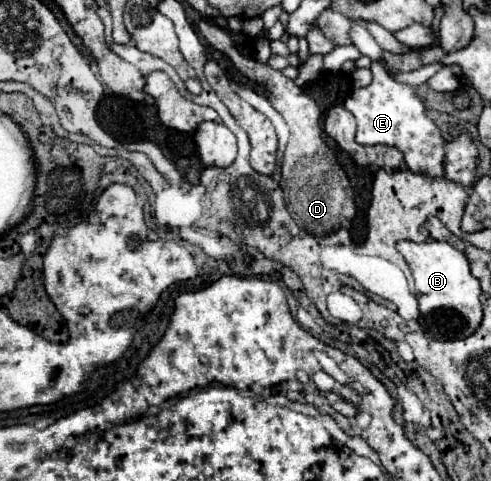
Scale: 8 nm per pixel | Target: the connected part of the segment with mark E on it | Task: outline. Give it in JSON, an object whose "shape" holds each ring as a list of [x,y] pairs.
{"shape":[[[379,60],[371,62],[373,82],[365,88],[353,90],[345,100],[345,108],[357,118],[357,142],[359,144],[385,144],[403,152],[405,164],[413,172],[427,172],[429,176],[443,178],[443,136],[439,128],[425,116],[423,100],[411,86],[395,82]]]}

